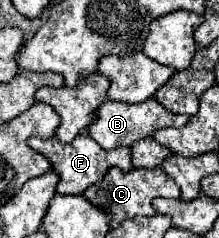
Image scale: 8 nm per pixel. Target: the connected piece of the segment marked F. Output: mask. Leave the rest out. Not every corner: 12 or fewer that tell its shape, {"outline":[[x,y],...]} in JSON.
{"outline":[[86,133],[72,143],[32,137],[60,175],[60,195],[82,195],[110,167],[132,169],[132,149],[106,151]]}

